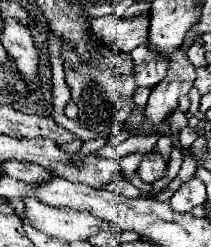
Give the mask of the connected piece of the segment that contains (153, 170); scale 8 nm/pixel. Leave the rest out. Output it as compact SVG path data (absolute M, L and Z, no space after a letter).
M152 151L150 155L146 155L138 167L138 177L144 183L154 183L158 179L162 179L166 173L166 161L160 157L160 153Z

